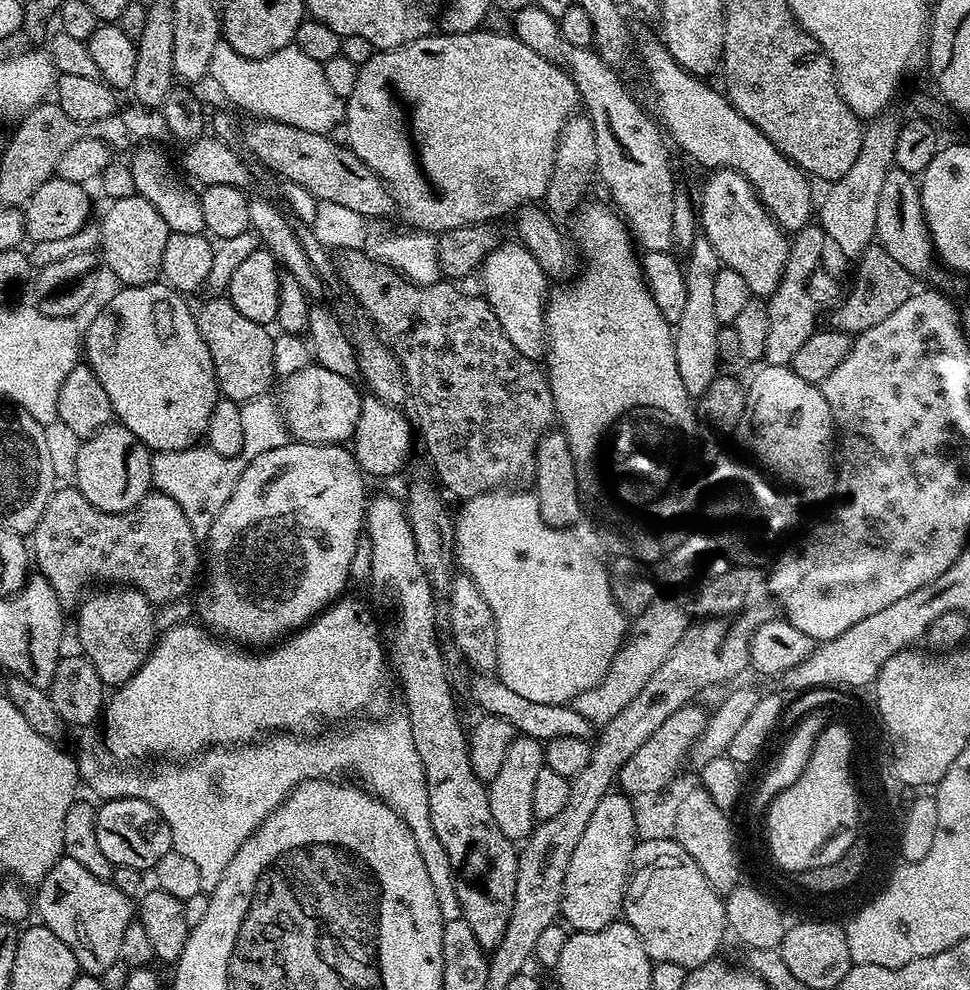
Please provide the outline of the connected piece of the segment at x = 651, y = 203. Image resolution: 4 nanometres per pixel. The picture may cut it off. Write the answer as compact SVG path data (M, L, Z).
M530 2L511 20L511 31L523 44L530 46L534 54L542 54L546 62L554 62L554 66L564 69L574 82L583 111L594 126L595 145L598 146L596 171L599 179L604 179L612 195L611 203L627 224L633 241L639 247L641 244L644 252L672 252L677 187L672 182L672 164L668 161L670 144L657 121L644 113L616 73L619 71L607 64L595 47L574 46L562 38L557 17L546 14L546 10Z

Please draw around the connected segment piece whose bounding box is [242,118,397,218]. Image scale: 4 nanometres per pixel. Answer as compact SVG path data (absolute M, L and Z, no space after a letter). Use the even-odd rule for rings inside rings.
M252 118L247 121L249 124L242 128L242 140L248 147L248 152L256 160L261 160L272 172L277 172L281 176L281 181L302 186L302 190L310 190L317 201L338 202L338 206L347 206L349 210L354 210L354 214L362 214L369 218L375 216L386 216L390 212L397 211L396 197L392 195L391 188L384 183L378 174L374 174L358 154L354 154L352 149L340 144L336 140L331 140L331 135L322 132L311 132L302 130L298 126L290 126L286 122L277 120L265 120L263 118Z

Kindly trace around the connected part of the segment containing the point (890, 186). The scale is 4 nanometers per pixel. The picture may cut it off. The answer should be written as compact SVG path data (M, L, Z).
M893 166L882 182L882 194L878 194L878 218L876 219L875 239L884 247L886 254L903 266L905 273L912 276L932 276L933 285L940 286L945 273L936 272L937 261L934 259L932 239L924 221L924 211L920 201L920 186L917 177Z

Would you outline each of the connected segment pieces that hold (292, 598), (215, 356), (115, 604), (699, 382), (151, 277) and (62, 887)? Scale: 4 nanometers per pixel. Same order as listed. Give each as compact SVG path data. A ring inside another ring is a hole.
M289 442L274 450L266 450L266 454L258 454L253 460L247 461L238 478L238 486L234 486L234 494L230 494L226 506L218 510L218 518L214 518L214 526L210 526L206 537L206 567L202 572L204 589L201 590L200 597L196 600L196 612L200 615L199 623L217 637L227 638L240 646L271 646L281 638L300 631L305 624L309 624L314 617L319 616L325 608L329 608L331 604L341 599L345 595L344 587L350 584L354 554L364 532L366 511L364 480L366 481L365 473L360 471L356 457L344 444Z
M216 294L208 300L199 309L195 309L196 325L198 326L198 334L202 334L202 342L206 342L206 350L210 350L210 358L214 362L214 370L216 371L216 387L219 395L225 400L233 400L235 404L245 405L250 400L257 400L265 395L269 390L268 387L277 379L276 371L276 355L274 354L274 346L276 341L273 333L268 333L269 329L265 325L258 322L250 322L250 318L246 318L238 310L238 306L234 306L234 302L230 302L227 295Z
M108 586L96 591L93 591L78 608L80 617L76 620L76 636L80 639L79 651L91 662L94 670L98 670L98 678L102 678L106 686L119 686L125 684L130 678L134 678L134 674L144 665L145 658L148 657L149 652L152 651L152 645L158 639L156 616L152 613L154 605L137 588Z
M697 238L691 252L686 256L686 307L682 318L674 326L674 358L678 362L678 375L682 377L682 386L686 386L689 397L698 398L714 382L721 371L722 361L718 354L718 332L721 324L716 320L713 305L713 289L715 276L722 265L718 254L714 254L714 246L703 238Z
M134 195L118 198L107 205L104 221L98 224L99 251L104 251L103 263L114 270L124 286L155 284L162 276L162 254L166 251L169 229L161 214L146 198Z
M63 855L46 874L46 878L42 878L40 883L35 885L34 912L35 915L36 912L40 915L37 916L39 923L54 930L54 934L58 934L58 938L62 938L62 942L66 942L66 946L74 950L74 958L80 964L81 973L103 974L120 960L122 933L125 932L126 926L134 922L134 901L126 894L122 894L122 890L118 890L118 886L114 886L111 879L95 877L81 863Z

